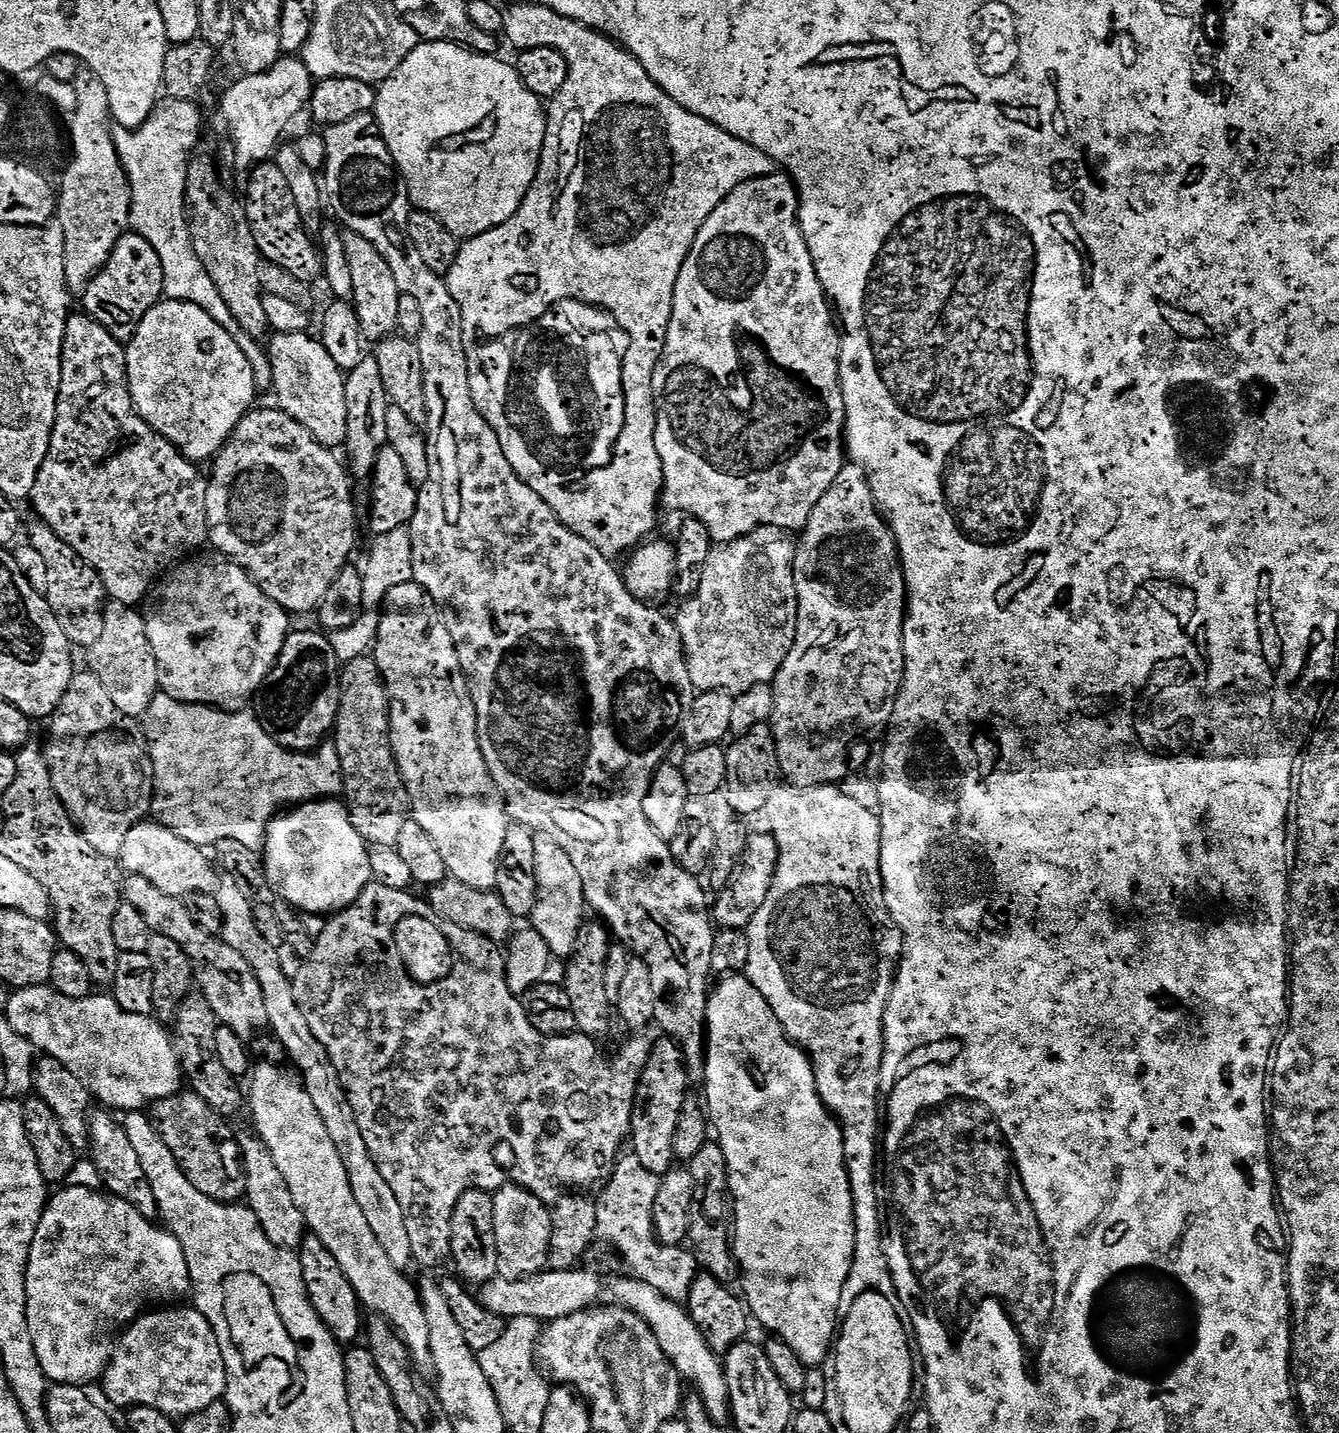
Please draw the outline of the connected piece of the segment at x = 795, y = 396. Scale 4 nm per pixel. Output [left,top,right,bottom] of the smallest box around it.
[650,174,846,545]

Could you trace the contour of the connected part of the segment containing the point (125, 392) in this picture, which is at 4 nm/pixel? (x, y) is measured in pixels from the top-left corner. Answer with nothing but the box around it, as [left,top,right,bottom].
[30,315,209,605]

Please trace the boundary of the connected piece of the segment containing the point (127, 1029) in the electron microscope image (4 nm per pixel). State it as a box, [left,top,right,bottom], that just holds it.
[4,984,172,1112]

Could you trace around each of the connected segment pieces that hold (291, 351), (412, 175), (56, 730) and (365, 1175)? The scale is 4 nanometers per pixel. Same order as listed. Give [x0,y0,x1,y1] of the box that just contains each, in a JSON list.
[[266,332,348,450],[374,42,548,238],[42,670,154,858],[324,1119,411,1258]]

